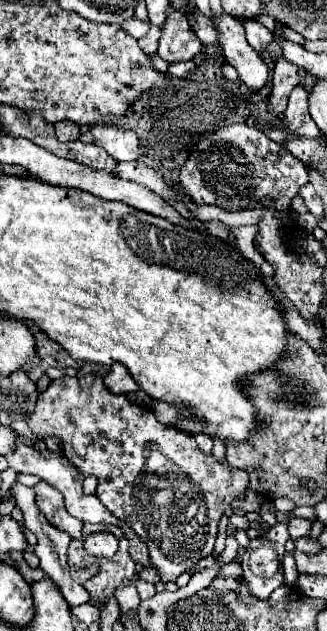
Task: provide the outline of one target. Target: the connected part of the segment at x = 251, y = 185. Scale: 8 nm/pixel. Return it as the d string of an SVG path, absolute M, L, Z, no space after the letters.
M228 124L220 130L202 136L192 152L188 154L180 174L178 182L184 186L184 190L192 196L194 204L214 204L224 210L240 210L240 208L256 208L260 206L260 198L270 196L274 200L276 210L290 210L292 198L298 194L298 190L308 184L308 170L300 160L296 160L282 144L270 140L262 130L248 124Z

